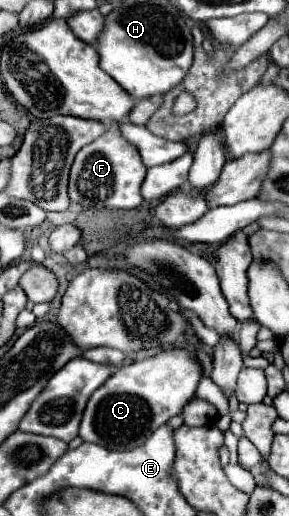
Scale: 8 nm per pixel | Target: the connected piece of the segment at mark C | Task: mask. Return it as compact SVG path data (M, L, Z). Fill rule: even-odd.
M167 348L159 354L119 368L89 398L79 436L111 450L131 450L147 440L147 434L179 414L197 390L201 366L185 348Z

